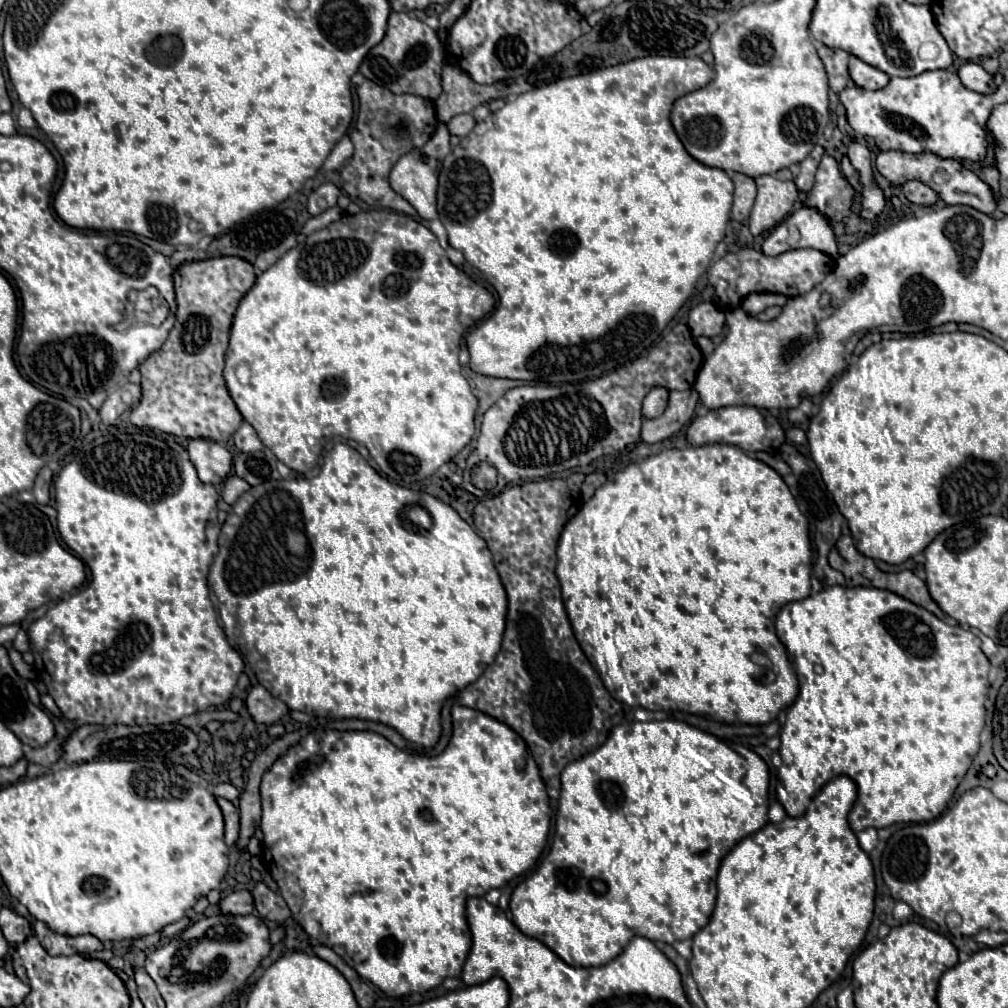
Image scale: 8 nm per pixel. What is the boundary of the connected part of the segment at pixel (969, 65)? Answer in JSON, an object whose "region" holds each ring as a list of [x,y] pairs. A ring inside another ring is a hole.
{"region":[[[967,61],[959,67],[957,71],[961,83],[971,89],[971,91],[977,91],[977,93],[993,93],[995,91],[995,85],[991,85],[993,77],[979,65],[979,63],[973,63],[973,61]]]}

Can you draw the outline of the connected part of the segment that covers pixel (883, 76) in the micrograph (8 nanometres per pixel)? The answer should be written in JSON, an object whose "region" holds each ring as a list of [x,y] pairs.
{"region":[[[851,55],[849,57],[849,75],[855,81],[855,85],[863,87],[863,89],[881,89],[887,85],[889,75],[867,65],[865,61],[861,61],[859,57]]]}

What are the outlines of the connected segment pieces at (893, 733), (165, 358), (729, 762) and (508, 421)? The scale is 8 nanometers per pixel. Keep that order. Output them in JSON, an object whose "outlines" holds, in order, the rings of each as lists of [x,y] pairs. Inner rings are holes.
{"outlines":[[[[827,587],[819,593],[809,595],[807,599],[787,603],[777,619],[775,619],[777,637],[783,641],[787,651],[793,657],[795,673],[799,679],[799,695],[793,701],[793,705],[787,709],[787,721],[781,731],[781,747],[779,753],[783,757],[783,765],[779,767],[779,789],[777,799],[785,807],[789,817],[801,817],[805,813],[807,803],[815,795],[817,789],[821,789],[831,777],[847,775],[857,783],[857,803],[853,805],[849,813],[849,827],[853,831],[863,831],[867,827],[889,827],[893,823],[925,823],[935,819],[953,797],[959,781],[969,769],[969,763],[973,761],[975,753],[979,751],[979,733],[985,725],[985,699],[987,699],[987,673],[989,673],[989,661],[981,651],[981,641],[971,631],[965,631],[961,627],[951,627],[937,619],[933,613],[925,611],[923,607],[917,607],[915,603],[883,589],[875,587]],[[815,665],[823,667],[823,673],[815,673]]],[[[215,257],[183,263],[173,273],[177,293],[177,321],[165,347],[141,365],[141,403],[129,421],[137,427],[159,429],[175,437],[213,439],[227,443],[243,417],[223,379],[223,353],[229,343],[233,311],[255,283],[255,267],[241,257]]],[[[645,721],[633,723],[631,727],[617,727],[609,735],[609,739],[591,751],[589,755],[569,763],[561,773],[561,795],[557,809],[557,837],[553,839],[549,857],[543,857],[539,867],[521,881],[509,901],[509,909],[513,915],[515,927],[545,943],[551,951],[555,951],[567,965],[573,967],[597,967],[605,965],[613,957],[617,957],[631,937],[645,937],[651,941],[675,943],[691,939],[699,929],[703,929],[713,913],[717,887],[715,877],[721,863],[721,857],[741,839],[759,831],[767,825],[767,791],[769,791],[769,769],[765,761],[747,747],[729,747],[715,735],[709,735],[697,727],[691,727],[681,721]]],[[[683,325],[669,335],[665,335],[659,345],[655,345],[645,357],[637,359],[635,363],[621,367],[607,377],[587,381],[587,383],[565,383],[557,387],[529,387],[521,385],[505,393],[493,407],[489,407],[483,415],[481,433],[477,439],[477,447],[467,457],[467,469],[471,471],[477,463],[489,463],[499,471],[497,491],[501,491],[507,483],[515,479],[539,479],[549,477],[553,473],[561,473],[573,467],[589,465],[593,459],[623,451],[629,443],[639,441],[641,431],[641,401],[653,387],[665,387],[669,391],[673,389],[691,389],[697,377],[697,371],[703,363],[703,355],[699,347],[695,345],[691,331]]]]}

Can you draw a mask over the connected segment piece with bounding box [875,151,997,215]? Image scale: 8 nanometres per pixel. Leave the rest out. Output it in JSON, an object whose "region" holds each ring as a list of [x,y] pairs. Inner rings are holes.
{"region":[[[879,151],[875,159],[877,171],[895,187],[917,179],[929,185],[947,205],[969,205],[985,215],[997,213],[997,199],[993,189],[971,169],[963,167],[957,159],[941,159],[933,153],[905,153],[905,151]]]}

